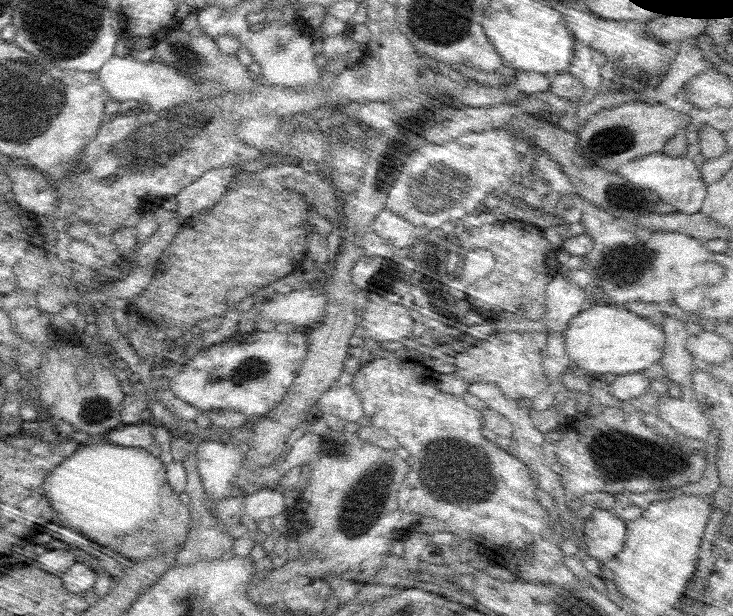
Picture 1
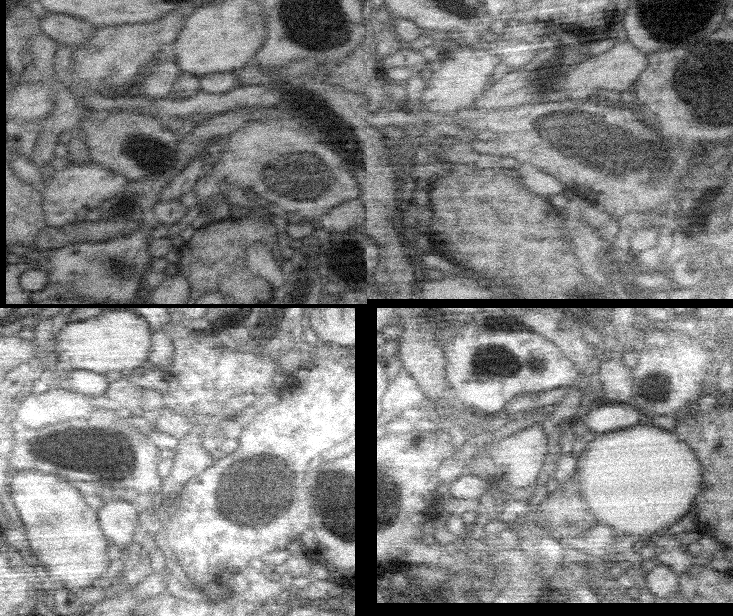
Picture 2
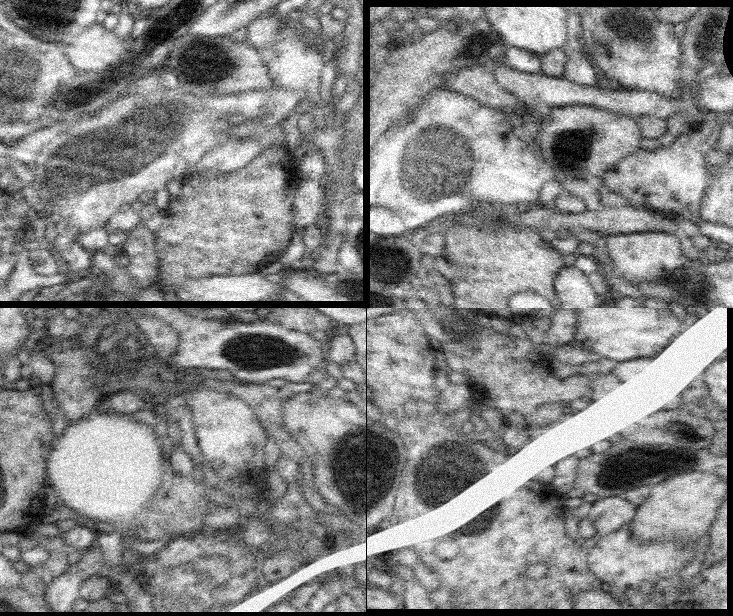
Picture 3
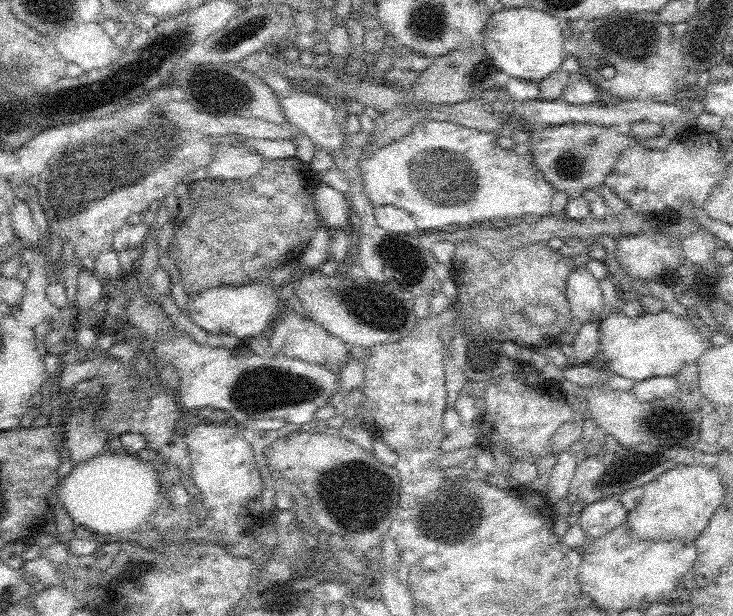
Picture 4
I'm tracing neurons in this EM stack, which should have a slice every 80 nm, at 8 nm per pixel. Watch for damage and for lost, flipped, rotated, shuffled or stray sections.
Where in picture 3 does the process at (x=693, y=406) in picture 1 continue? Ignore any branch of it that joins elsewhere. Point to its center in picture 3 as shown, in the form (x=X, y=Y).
(x=671, y=427)

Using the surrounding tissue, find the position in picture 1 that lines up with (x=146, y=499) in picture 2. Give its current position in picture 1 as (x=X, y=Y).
(x=576, y=499)

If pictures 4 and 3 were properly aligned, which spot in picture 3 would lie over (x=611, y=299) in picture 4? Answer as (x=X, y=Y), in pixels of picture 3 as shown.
(x=605, y=296)

